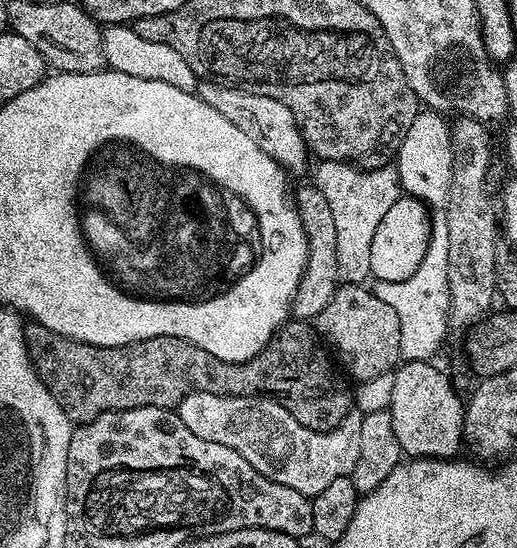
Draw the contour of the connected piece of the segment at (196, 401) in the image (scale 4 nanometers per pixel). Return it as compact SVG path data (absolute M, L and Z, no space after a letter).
M192 392L181 399L175 409L177 417L196 434L198 438L207 438L207 442L219 442L219 446L231 446L235 454L243 454L263 478L271 482L279 482L279 486L291 486L291 490L299 490L299 494L310 498L317 496L319 490L325 489L335 478L352 476L355 462L359 462L359 434L363 427L362 414L351 410L339 426L329 432L316 432L299 422L295 422L292 414L279 403L268 396L224 396L223 394L207 394Z

